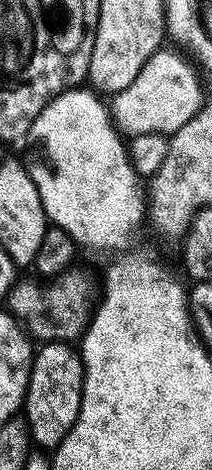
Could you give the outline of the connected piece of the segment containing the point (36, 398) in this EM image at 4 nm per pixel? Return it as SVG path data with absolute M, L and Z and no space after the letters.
M57 340L48 343L52 350L45 350L43 346L38 349L34 356L40 359L37 362L32 359L32 371L30 372L30 380L28 381L28 390L24 393L24 405L22 413L28 419L28 432L31 434L62 434L64 437L70 432L74 421L78 420L78 412L76 406L82 408L82 392L84 391L84 359L76 350L68 354L72 349L69 346L67 350L64 347L69 343L64 340Z

